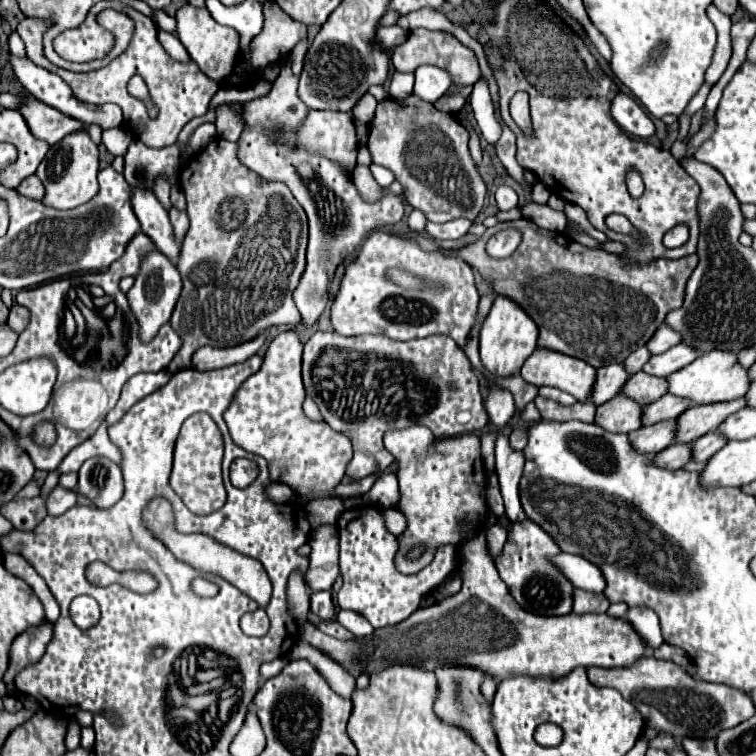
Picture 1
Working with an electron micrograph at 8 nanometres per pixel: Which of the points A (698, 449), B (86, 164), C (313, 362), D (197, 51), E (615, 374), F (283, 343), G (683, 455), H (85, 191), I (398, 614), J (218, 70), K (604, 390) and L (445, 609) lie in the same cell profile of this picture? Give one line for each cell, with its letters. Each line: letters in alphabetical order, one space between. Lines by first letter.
A
B H
C
D J
E K
F
G
I
L

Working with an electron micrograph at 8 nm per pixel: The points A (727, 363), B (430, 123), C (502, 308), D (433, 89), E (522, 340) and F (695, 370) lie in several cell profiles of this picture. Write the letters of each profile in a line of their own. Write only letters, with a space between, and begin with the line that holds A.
A F
B
C E
D

